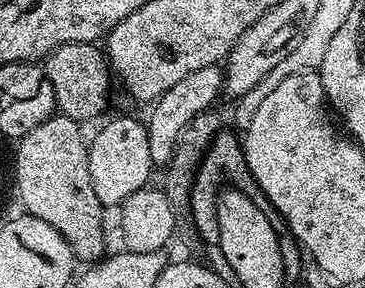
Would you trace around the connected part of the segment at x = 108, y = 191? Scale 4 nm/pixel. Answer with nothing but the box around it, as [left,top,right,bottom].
[88,118,155,207]

